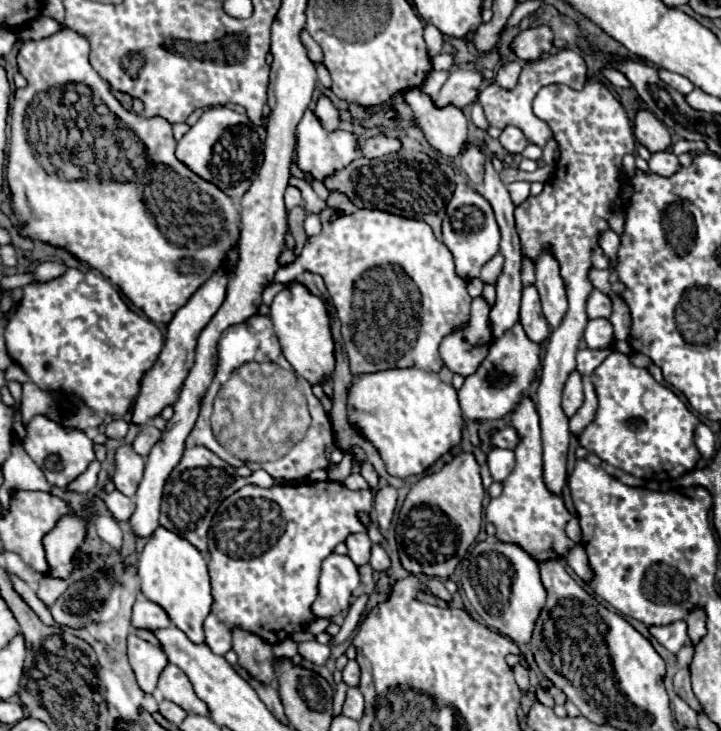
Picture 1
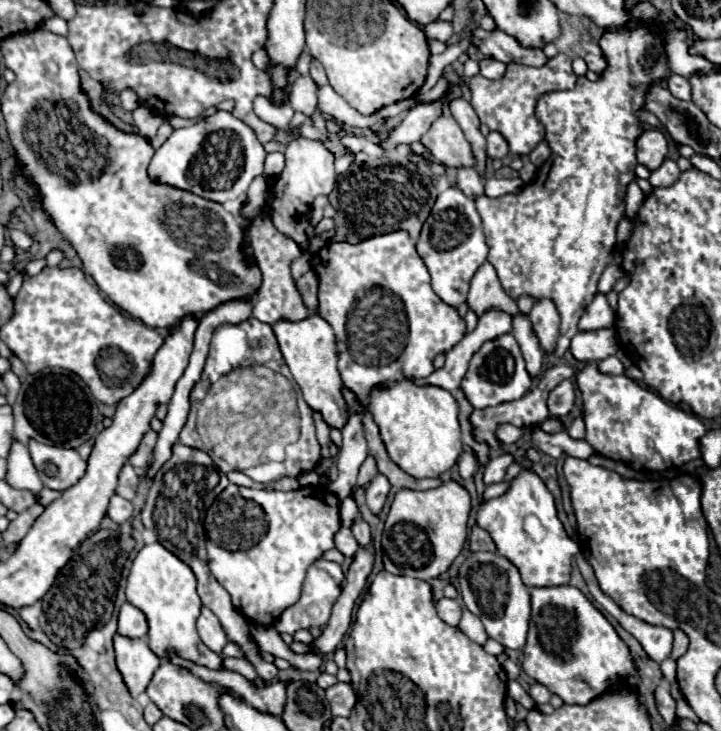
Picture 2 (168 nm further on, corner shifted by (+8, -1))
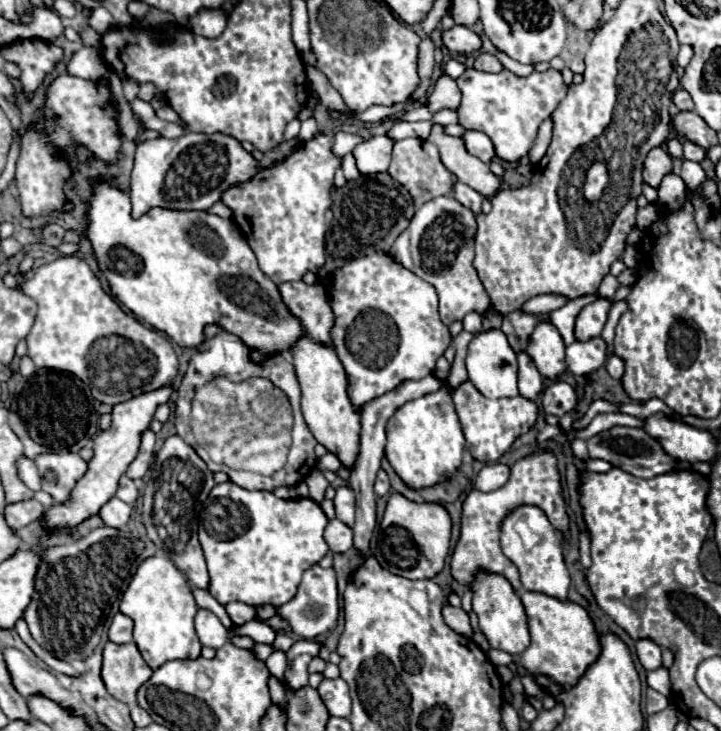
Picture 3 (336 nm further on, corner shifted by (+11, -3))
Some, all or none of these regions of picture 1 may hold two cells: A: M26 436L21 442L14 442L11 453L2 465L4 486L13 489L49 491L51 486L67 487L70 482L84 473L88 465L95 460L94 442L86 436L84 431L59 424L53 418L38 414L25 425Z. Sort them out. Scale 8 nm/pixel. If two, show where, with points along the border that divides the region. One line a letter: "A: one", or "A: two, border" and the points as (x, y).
A: two, border (21, 442), (25, 453), (39, 467), (44, 478), (51, 485)

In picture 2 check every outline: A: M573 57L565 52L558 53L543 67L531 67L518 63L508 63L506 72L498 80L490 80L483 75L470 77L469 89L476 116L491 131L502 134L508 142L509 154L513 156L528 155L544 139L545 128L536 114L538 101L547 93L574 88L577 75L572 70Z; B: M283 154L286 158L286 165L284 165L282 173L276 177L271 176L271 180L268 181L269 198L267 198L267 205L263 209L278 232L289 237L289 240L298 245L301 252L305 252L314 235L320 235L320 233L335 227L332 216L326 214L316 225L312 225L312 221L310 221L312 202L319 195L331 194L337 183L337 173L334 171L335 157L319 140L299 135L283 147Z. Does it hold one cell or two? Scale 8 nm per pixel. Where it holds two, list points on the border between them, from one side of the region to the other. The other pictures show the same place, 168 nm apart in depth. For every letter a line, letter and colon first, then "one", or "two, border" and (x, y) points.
A: one
B: one

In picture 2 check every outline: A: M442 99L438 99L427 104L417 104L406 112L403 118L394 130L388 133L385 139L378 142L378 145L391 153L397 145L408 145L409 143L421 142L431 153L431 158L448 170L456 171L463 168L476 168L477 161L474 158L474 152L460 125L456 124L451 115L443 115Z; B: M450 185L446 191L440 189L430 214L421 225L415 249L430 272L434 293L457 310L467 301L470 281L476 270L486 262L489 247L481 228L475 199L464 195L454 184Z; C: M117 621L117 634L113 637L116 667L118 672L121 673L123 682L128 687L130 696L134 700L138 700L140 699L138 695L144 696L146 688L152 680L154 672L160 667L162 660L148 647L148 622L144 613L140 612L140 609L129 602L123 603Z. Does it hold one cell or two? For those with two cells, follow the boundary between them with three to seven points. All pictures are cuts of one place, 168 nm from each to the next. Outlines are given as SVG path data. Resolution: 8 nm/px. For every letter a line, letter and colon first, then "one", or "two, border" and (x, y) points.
A: two, border (442, 115), (440, 114), (431, 123), (420, 138), (421, 141)
B: one
C: two, border (116, 634), (131, 637), (146, 638)

